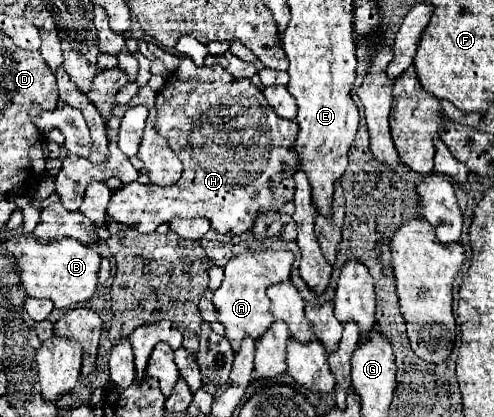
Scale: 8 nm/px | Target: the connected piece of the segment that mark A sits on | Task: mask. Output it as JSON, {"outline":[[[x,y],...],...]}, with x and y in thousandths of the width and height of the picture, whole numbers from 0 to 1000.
{"outline":[[[500,597],[464,621],[464,631],[455,635],[451,679],[439,698],[431,698],[431,727],[443,746],[443,770],[455,779],[460,813],[468,818],[472,842],[484,842],[496,803],[524,813],[553,775],[549,717],[540,712],[536,698],[545,683],[585,669],[589,635],[593,635],[593,607],[557,597],[528,597],[528,602]]]}

